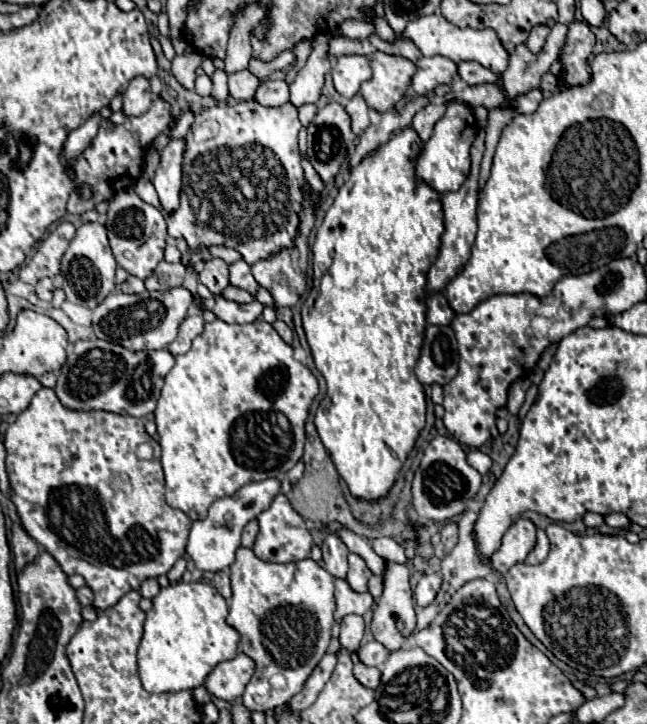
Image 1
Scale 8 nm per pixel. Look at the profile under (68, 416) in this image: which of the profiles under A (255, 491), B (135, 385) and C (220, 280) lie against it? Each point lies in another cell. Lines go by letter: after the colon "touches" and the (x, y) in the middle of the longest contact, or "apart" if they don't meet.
A: touches (187, 538)
B: touches (93, 409)
C: apart

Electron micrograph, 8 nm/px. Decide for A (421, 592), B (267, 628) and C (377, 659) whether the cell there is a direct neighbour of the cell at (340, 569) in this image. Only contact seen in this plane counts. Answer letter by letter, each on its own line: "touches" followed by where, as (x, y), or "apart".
A: apart
B: touches (329, 572)
C: apart

